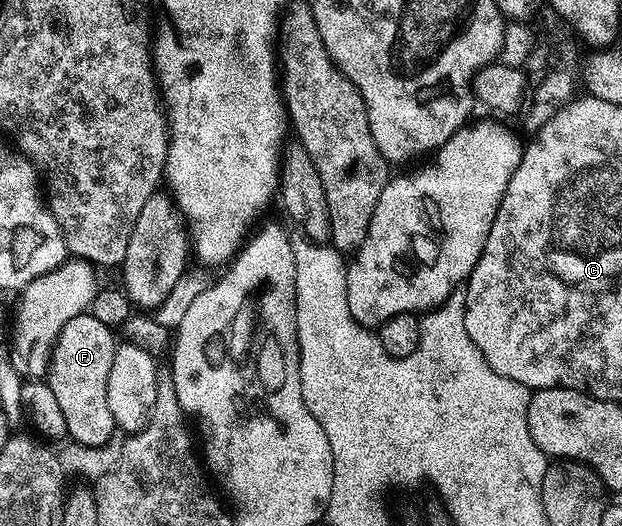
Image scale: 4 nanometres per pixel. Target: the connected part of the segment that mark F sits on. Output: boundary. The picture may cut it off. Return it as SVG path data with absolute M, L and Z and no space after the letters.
M80 314L63 324L53 346L53 355L49 357L47 383L63 412L68 437L79 446L105 446L117 430L107 404L107 376L119 345L113 334L114 331L95 320L93 314Z

